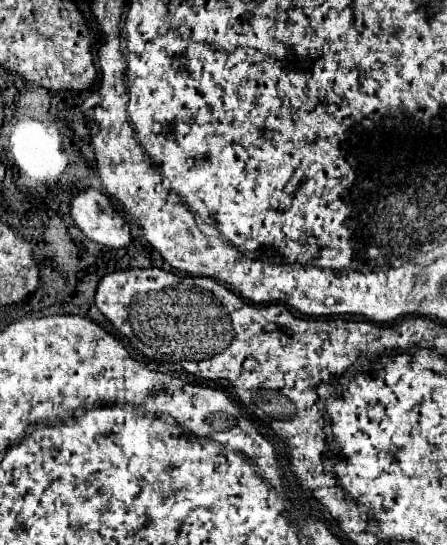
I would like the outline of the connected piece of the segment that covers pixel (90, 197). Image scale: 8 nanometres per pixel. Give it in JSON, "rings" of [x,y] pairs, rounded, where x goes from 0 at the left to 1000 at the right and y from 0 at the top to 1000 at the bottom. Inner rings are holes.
{"rings":[[[215,345],[170,352],[161,363],[161,400],[210,444],[242,455],[277,455],[295,444],[286,404],[255,382],[246,360]]]}

